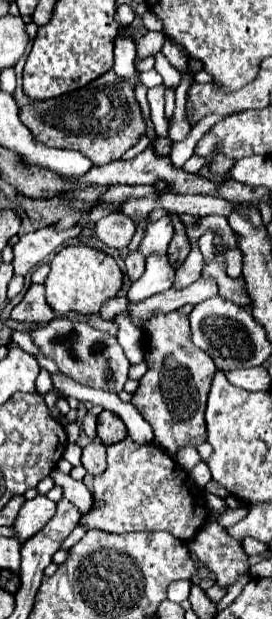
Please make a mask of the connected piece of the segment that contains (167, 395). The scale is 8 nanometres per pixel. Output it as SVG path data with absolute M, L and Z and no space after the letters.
M186 305L146 323L144 345L150 347L146 349L144 361L150 369L140 379L138 391L132 395L132 403L154 429L154 445L162 447L172 457L176 457L182 447L198 447L206 441L206 397L216 373L214 361L190 339L192 309L192 305Z

